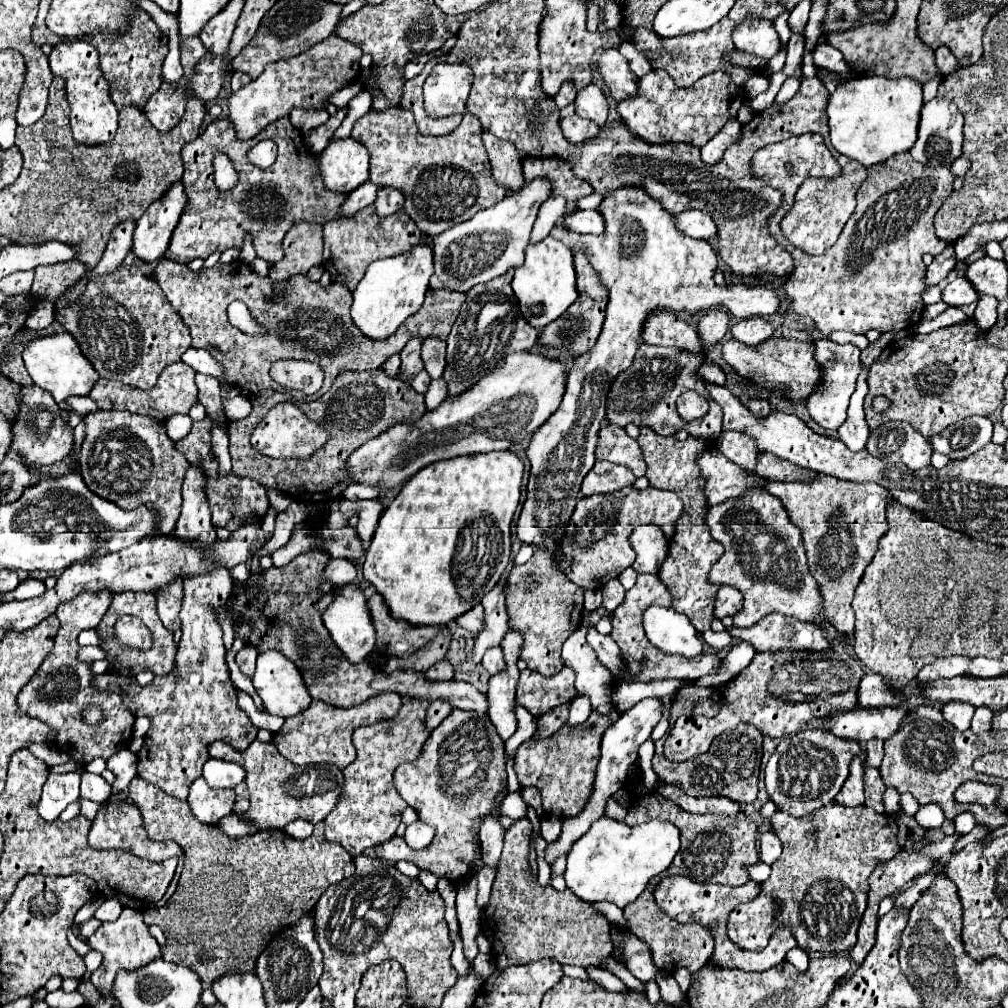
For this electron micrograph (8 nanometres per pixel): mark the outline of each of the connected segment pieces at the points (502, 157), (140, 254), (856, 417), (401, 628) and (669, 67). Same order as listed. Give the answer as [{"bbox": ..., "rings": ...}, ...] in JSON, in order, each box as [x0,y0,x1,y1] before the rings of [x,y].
[{"bbox":[483,134,523,194],"rings":[[[483,134],[483,144],[487,148],[493,180],[507,188],[509,194],[521,190],[523,186],[523,174],[521,174],[521,154],[517,154],[517,148],[511,142],[501,142],[499,138],[493,138],[493,134]]]},{"bbox":[133,182,185,262],"rings":[[[181,182],[171,186],[165,198],[159,198],[149,206],[149,210],[137,220],[137,228],[133,232],[133,254],[143,262],[159,260],[169,244],[169,234],[177,226],[181,216],[181,208],[185,208],[185,192]]]},{"bbox":[837,369,869,452],"rings":[[[862,369],[859,378],[857,378],[857,390],[851,396],[851,404],[849,404],[849,410],[847,410],[847,420],[837,430],[839,438],[845,442],[845,446],[851,452],[863,450],[865,444],[867,444],[867,438],[869,438],[869,426],[865,424],[865,414],[863,414],[865,394],[867,394],[867,374],[865,374],[865,369]]]},{"bbox":[367,594,437,656],"rings":[[[371,594],[367,598],[371,620],[377,632],[377,650],[393,656],[407,656],[421,648],[433,634],[437,634],[437,626],[411,626],[405,620],[397,620],[389,614],[389,608],[381,594]]]},{"bbox":[645,16,753,88],"rings":[[[725,16],[725,18],[721,18],[719,24],[715,24],[707,32],[695,32],[695,34],[677,36],[677,38],[659,38],[661,46],[663,46],[663,52],[645,52],[645,56],[649,58],[649,62],[651,62],[653,68],[667,70],[679,88],[695,84],[701,76],[711,74],[715,70],[723,70],[731,78],[731,82],[735,86],[743,88],[745,82],[753,76],[753,70],[737,66],[737,64],[725,60],[725,54],[729,54],[729,52],[735,50],[735,44],[731,40],[733,30],[735,30],[735,22]]]}]

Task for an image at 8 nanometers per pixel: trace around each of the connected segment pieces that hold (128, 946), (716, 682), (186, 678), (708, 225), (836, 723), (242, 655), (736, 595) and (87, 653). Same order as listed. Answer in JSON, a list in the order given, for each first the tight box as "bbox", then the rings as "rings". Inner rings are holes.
[{"bbox":[89,908,161,998],"rings":[[[125,908],[115,922],[101,924],[101,928],[93,936],[89,936],[89,946],[92,949],[101,949],[103,954],[103,964],[91,974],[91,982],[103,992],[105,998],[111,996],[111,988],[119,970],[129,970],[129,972],[139,970],[141,966],[147,966],[149,962],[161,956],[161,948],[157,940],[149,934],[141,912],[135,908]]]},{"bbox":[697,640,755,686],"rings":[[[741,640],[739,644],[729,648],[725,658],[721,658],[719,670],[713,672],[713,674],[705,674],[703,678],[697,680],[697,684],[701,684],[701,686],[721,686],[721,684],[733,680],[741,670],[745,670],[749,666],[753,654],[755,654],[755,648]]]},{"bbox":[93,570,257,800],"rings":[[[215,570],[205,576],[185,578],[183,584],[183,638],[177,652],[177,672],[173,676],[155,678],[145,688],[141,688],[135,678],[119,680],[115,674],[101,674],[93,678],[93,686],[97,690],[119,692],[131,714],[151,718],[145,744],[137,754],[137,776],[179,800],[187,800],[189,786],[201,776],[201,768],[209,758],[207,744],[225,740],[237,750],[245,750],[257,738],[257,728],[237,706],[235,688],[225,662],[223,632],[211,612],[211,606],[223,606],[229,600],[233,588],[231,574],[229,570]]]},{"bbox":[673,210,715,240],"rings":[[[683,210],[673,216],[673,222],[683,234],[687,234],[691,238],[709,240],[711,236],[715,236],[713,220],[709,218],[709,214],[705,214],[701,210]]]},{"bbox":[829,706,909,744],"rings":[[[889,706],[879,710],[849,710],[845,714],[837,714],[837,718],[829,718],[829,728],[839,738],[855,738],[865,744],[871,738],[889,740],[899,732],[903,718],[909,712],[901,706]]]},{"bbox":[235,644,257,678],"rings":[[[245,644],[243,646],[243,650],[239,650],[239,654],[235,656],[235,662],[237,662],[237,666],[239,666],[239,670],[245,676],[249,676],[249,678],[253,678],[253,670],[255,670],[255,658],[257,658],[257,648],[255,646],[249,646],[249,644]]]},{"bbox":[715,584,743,618],"rings":[[[725,584],[719,586],[715,600],[715,618],[733,617],[742,609],[743,603],[743,594],[739,590],[735,590],[735,586],[725,586]]]},{"bbox":[78,646,106,662],"rings":[[[83,646],[78,652],[78,660],[81,662],[96,661],[106,659],[105,652],[94,646]]]}]

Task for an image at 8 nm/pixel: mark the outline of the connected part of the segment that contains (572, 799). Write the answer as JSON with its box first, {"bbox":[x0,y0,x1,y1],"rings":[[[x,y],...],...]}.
{"bbox":[515,712,613,818],"rings":[[[591,712],[591,716],[579,726],[563,726],[545,740],[527,740],[519,746],[515,756],[515,772],[521,786],[537,786],[543,798],[543,810],[549,816],[567,818],[577,814],[589,798],[593,774],[597,768],[601,738],[605,730],[613,726],[611,716]]]}

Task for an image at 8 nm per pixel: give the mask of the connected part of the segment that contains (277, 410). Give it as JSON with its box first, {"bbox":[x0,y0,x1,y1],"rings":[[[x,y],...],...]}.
{"bbox":[251,402,325,458],"rings":[[[281,402],[271,408],[251,436],[253,448],[261,450],[261,454],[267,454],[271,458],[309,458],[309,454],[313,454],[313,450],[319,450],[325,440],[325,430],[319,430],[315,422],[309,422],[305,414],[289,402]]]}

